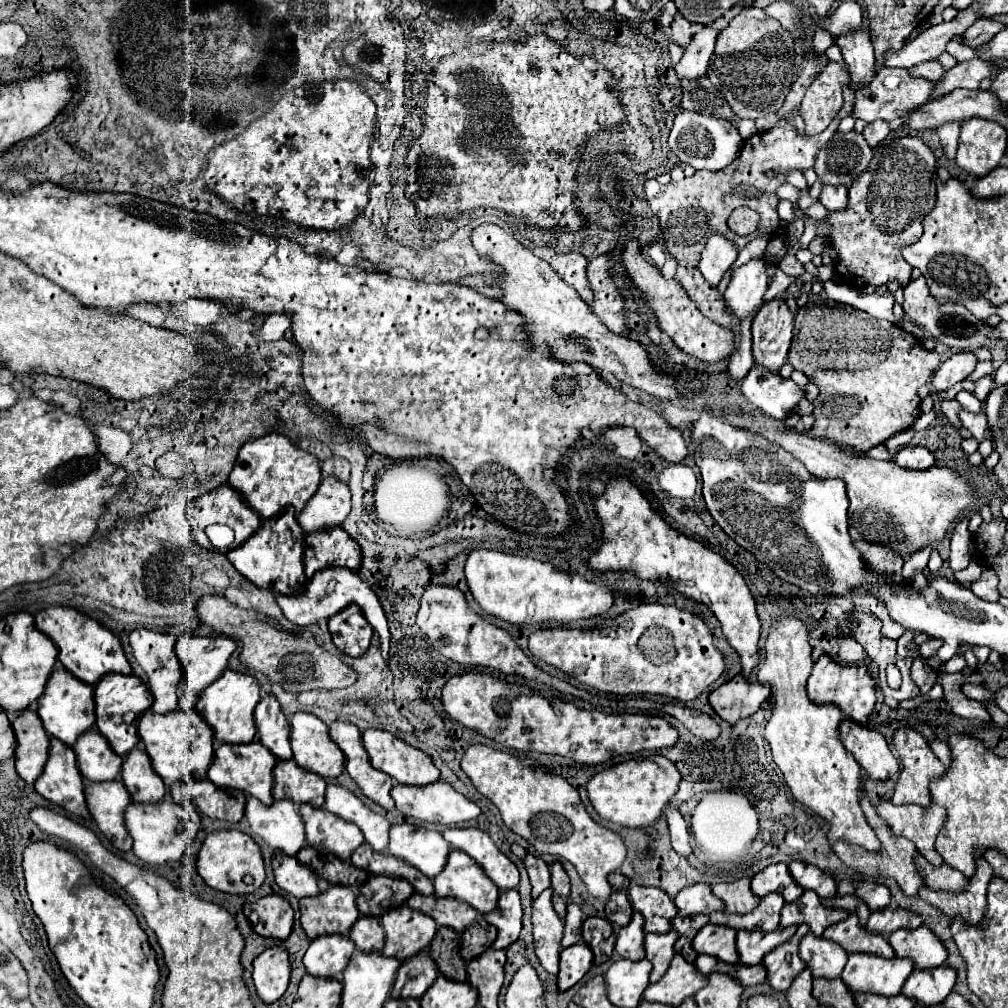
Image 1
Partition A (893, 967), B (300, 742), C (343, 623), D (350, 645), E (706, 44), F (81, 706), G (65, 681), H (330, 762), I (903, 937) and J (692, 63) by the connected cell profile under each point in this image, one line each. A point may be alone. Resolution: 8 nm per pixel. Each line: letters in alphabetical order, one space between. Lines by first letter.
A
B H
C D
E J
F G
I

